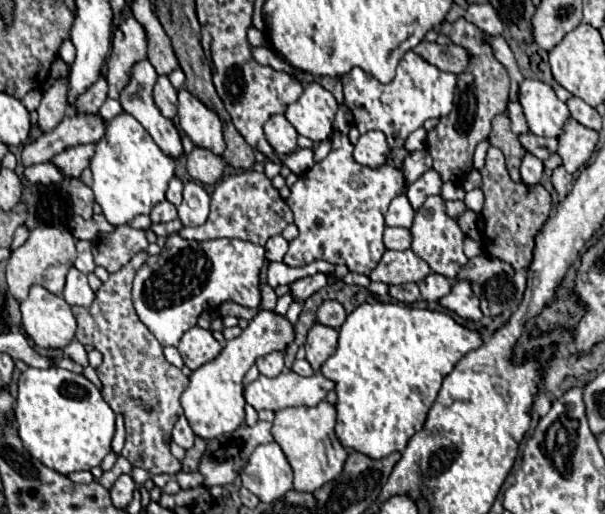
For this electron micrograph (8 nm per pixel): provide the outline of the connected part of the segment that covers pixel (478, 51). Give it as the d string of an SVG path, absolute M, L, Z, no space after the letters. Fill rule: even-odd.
M459 18L455 24L443 22L441 32L449 36L453 44L463 46L471 54L471 62L467 64L467 70L457 76L453 110L445 118L441 118L433 130L427 132L427 148L433 158L433 168L439 172L441 180L461 184L463 178L473 170L475 146L489 136L491 120L507 110L509 74L507 68L495 58L495 52L487 42L487 34L483 34L465 18Z

